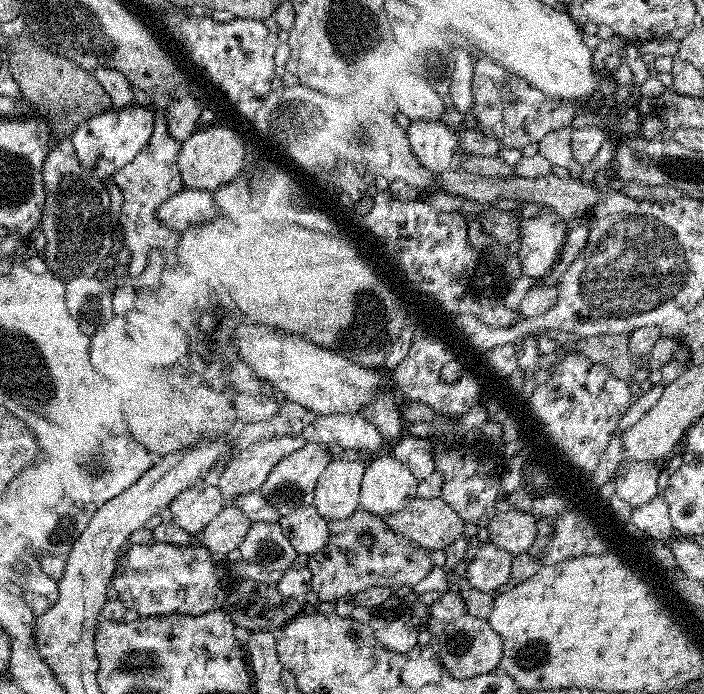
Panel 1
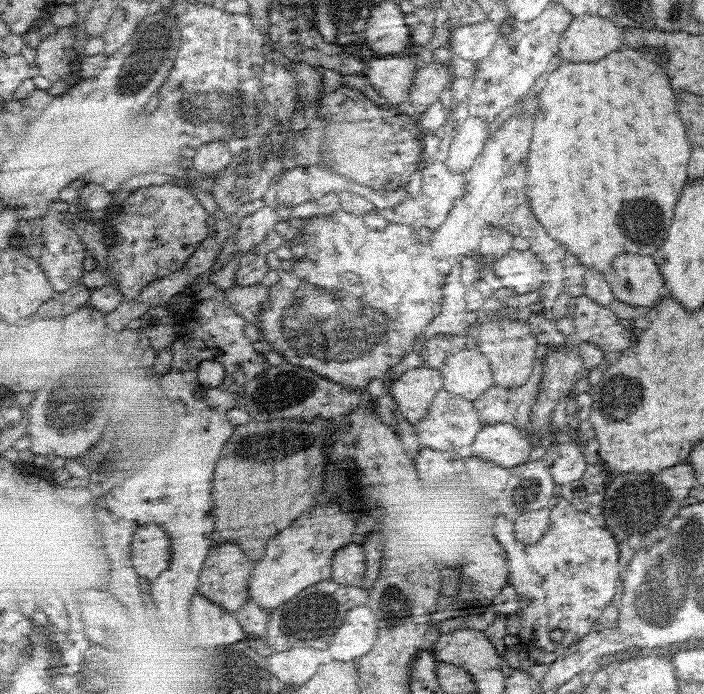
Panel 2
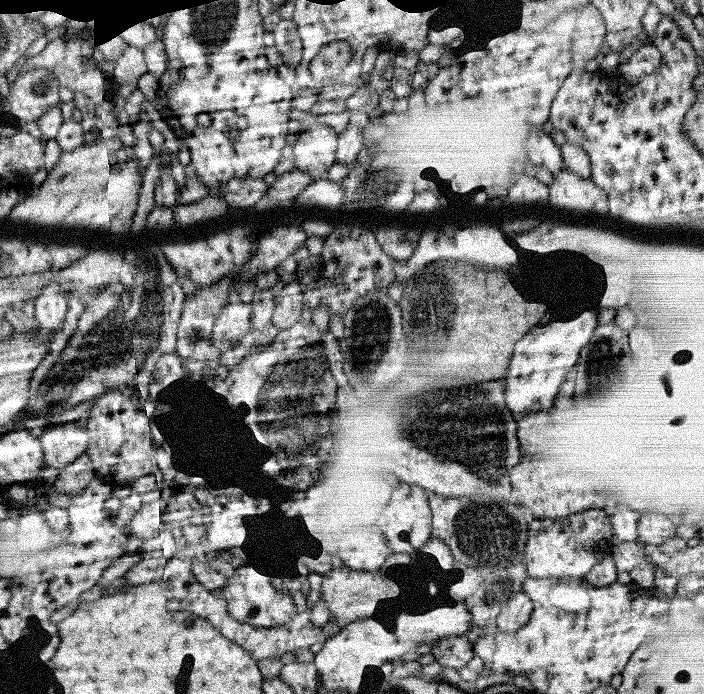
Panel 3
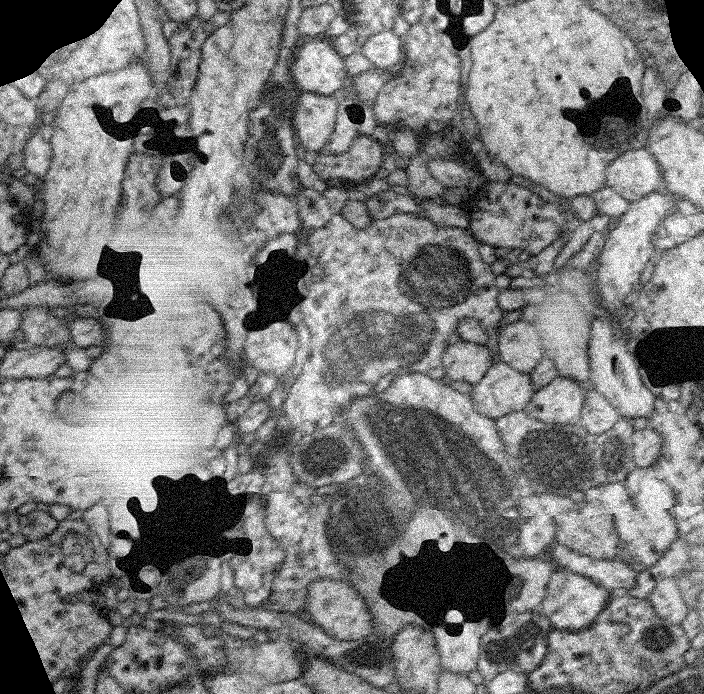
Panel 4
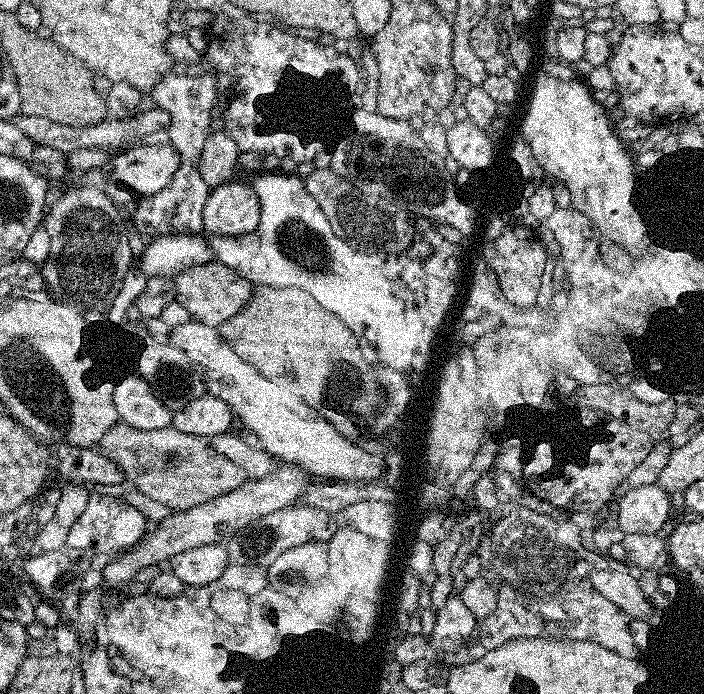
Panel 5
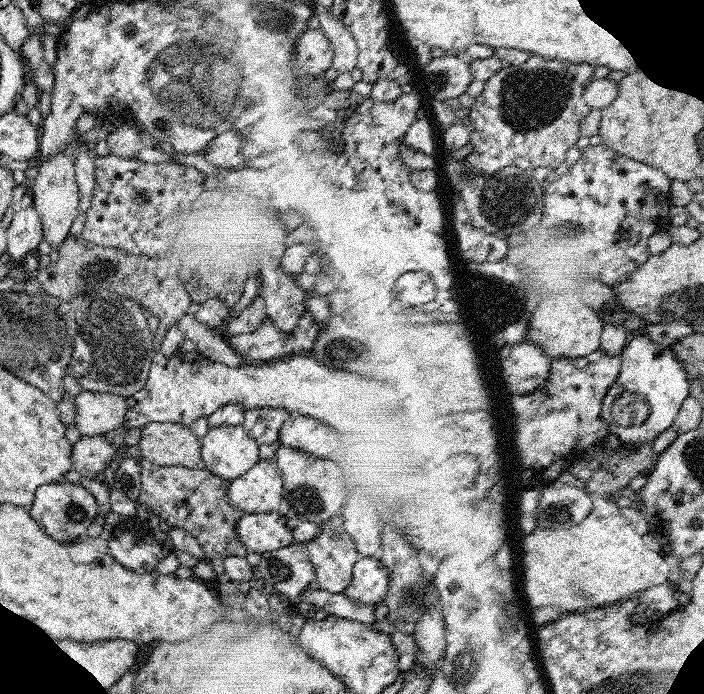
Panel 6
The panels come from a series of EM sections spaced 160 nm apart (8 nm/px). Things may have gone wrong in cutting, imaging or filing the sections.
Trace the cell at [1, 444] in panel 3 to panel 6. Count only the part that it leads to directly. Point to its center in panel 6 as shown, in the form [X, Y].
[12, 135]

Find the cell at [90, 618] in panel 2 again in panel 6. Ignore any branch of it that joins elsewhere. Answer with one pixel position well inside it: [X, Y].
[652, 371]

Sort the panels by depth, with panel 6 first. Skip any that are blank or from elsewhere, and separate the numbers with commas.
6, 1, 5, 2, 3, 4

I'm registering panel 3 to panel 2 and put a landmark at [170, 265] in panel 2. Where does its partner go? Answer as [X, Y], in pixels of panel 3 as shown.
[232, 248]

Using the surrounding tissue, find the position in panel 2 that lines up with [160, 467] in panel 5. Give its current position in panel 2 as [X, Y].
[406, 602]

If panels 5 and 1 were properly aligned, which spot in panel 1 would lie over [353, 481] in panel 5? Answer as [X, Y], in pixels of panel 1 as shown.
[320, 390]

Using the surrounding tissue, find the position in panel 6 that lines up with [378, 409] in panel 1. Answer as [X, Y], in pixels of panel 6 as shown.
[297, 397]

